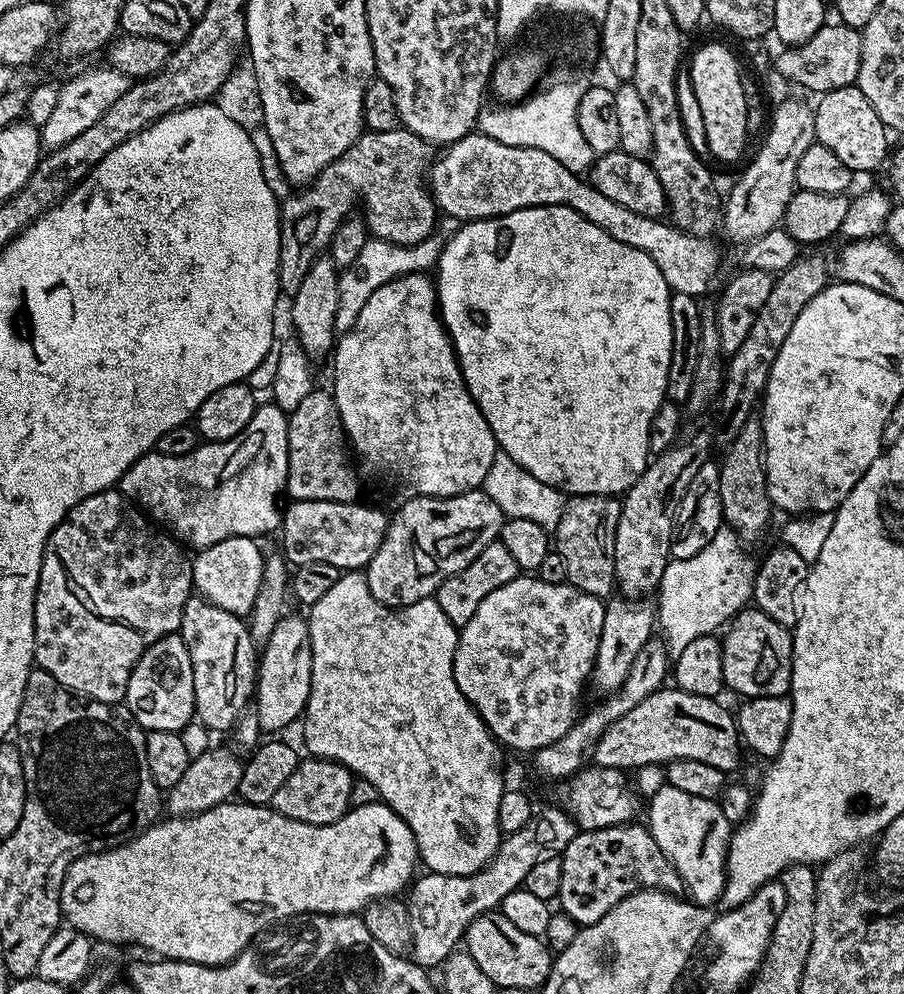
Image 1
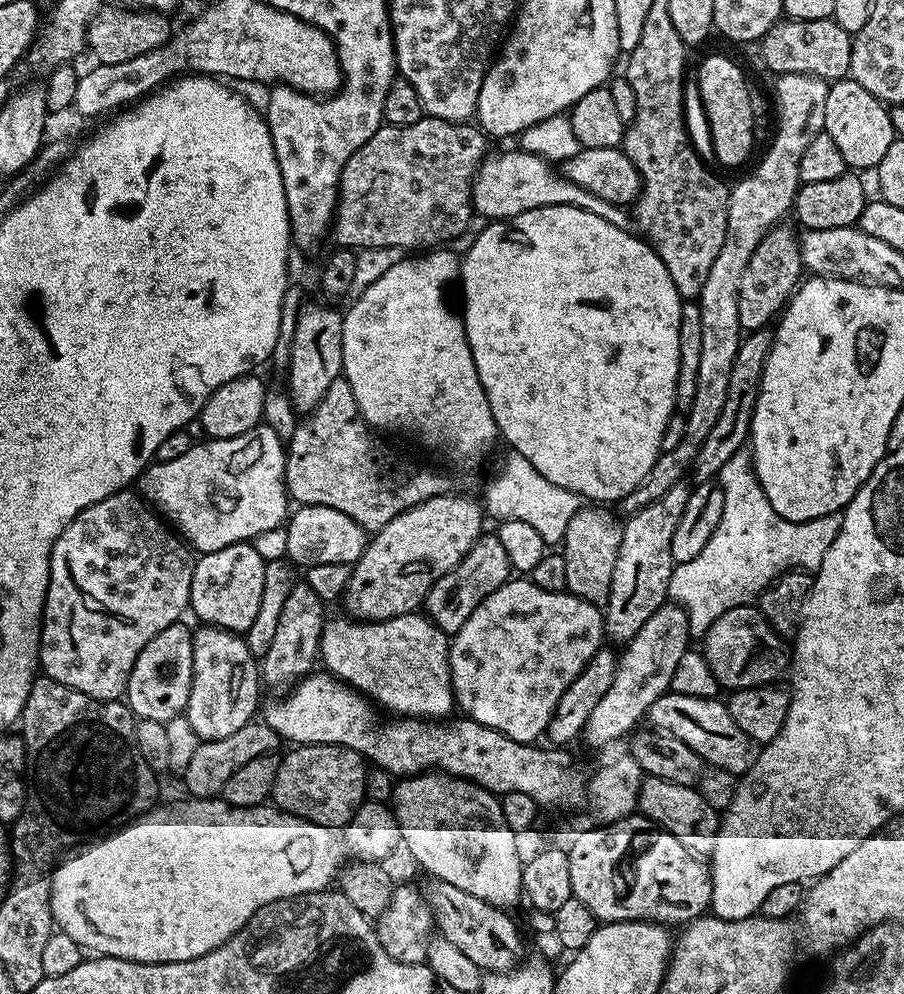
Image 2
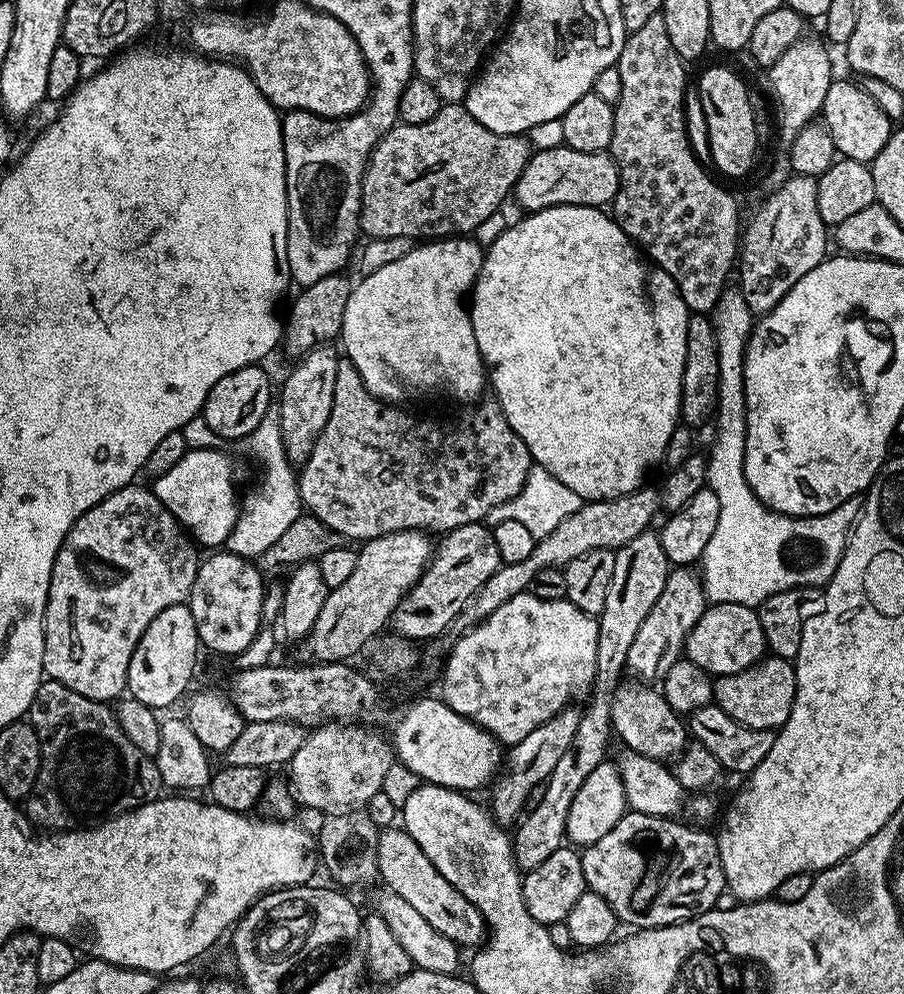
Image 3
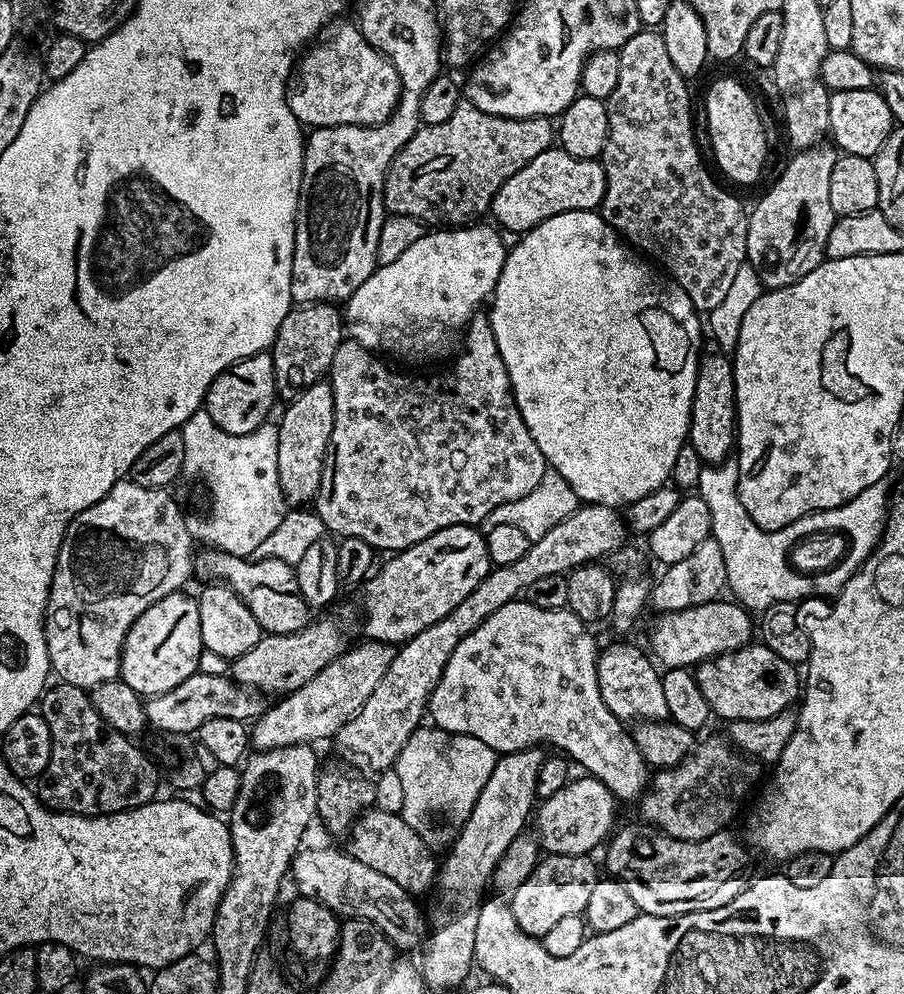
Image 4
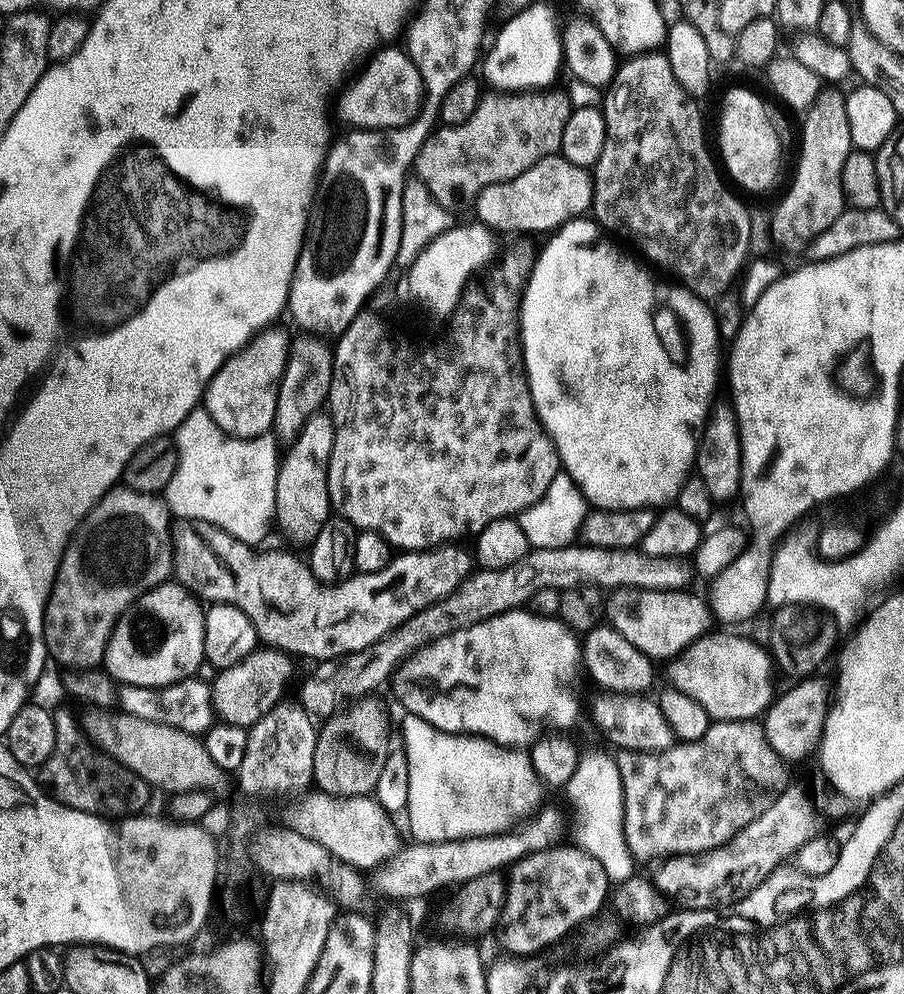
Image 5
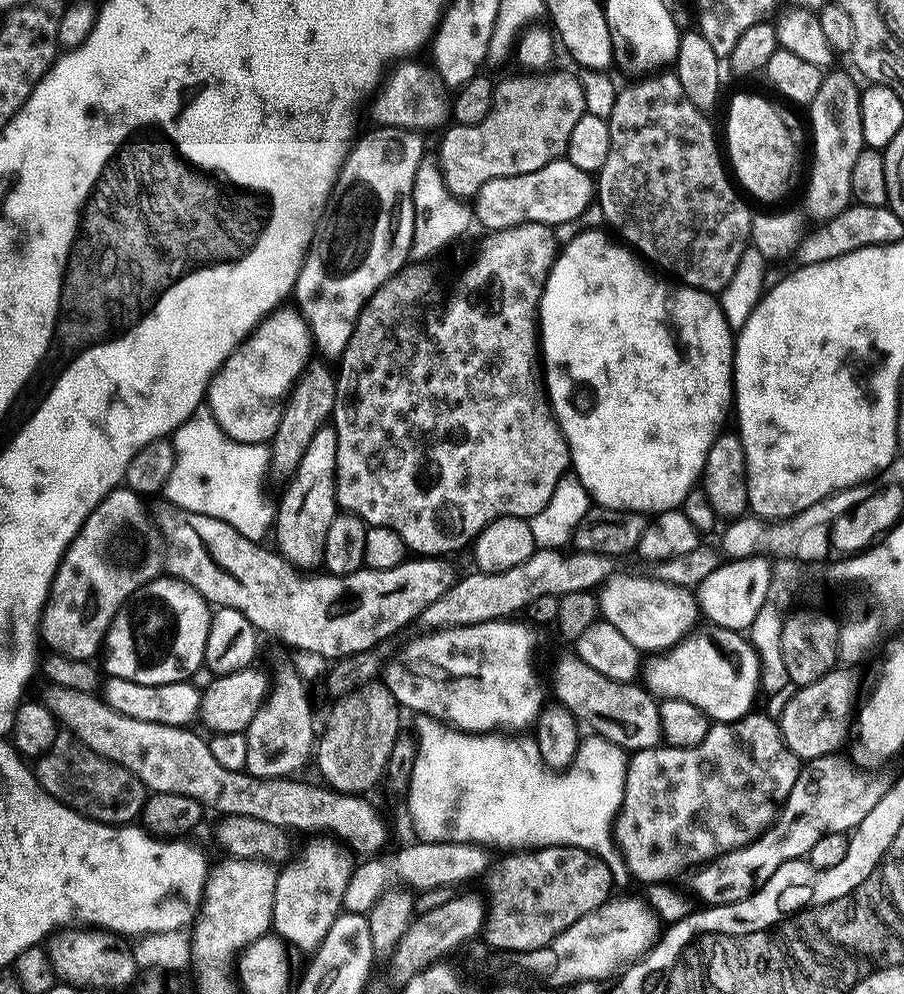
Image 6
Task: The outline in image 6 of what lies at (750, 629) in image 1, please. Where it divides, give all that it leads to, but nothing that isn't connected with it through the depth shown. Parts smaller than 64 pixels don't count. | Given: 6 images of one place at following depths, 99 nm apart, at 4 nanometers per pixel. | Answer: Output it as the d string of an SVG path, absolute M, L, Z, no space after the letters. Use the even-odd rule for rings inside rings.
M617 571L609 575L598 588L598 612L603 619L610 622L625 637L630 638L632 645L644 654L656 654L667 650L683 639L685 634L693 627L696 616L698 620L698 601L687 588L679 588L661 580L648 576L631 576L628 572Z

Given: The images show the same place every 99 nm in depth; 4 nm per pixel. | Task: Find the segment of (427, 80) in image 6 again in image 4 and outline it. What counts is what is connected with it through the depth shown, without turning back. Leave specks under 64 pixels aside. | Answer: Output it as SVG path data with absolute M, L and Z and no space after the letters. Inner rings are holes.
M355 23L339 24L323 38L317 39L299 57L294 83L287 93L290 110L301 125L312 128L380 124L396 109L396 103L400 101L402 85L398 70L394 70L384 53L366 42Z

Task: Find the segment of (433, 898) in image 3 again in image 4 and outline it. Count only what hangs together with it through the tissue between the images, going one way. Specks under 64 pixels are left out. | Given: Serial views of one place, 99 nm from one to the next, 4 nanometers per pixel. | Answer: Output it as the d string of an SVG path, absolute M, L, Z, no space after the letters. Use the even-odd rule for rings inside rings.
M372 806L356 817L350 829L352 841L346 845L347 851L358 862L366 862L370 870L378 870L378 874L386 874L386 878L394 878L398 886L408 892L419 894L428 887L433 887L438 876L438 860L432 857L430 849L424 845L425 837L414 831L404 821L403 816L395 812L384 812Z

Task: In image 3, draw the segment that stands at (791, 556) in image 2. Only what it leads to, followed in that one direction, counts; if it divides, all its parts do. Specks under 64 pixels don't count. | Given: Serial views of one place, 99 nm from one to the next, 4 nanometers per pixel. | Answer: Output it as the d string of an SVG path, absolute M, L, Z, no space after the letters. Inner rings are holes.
M725 287L723 294L718 298L716 307L710 313L710 319L716 331L716 345L718 346L718 398L714 413L716 424L716 437L706 451L708 465L708 478L706 487L714 490L718 497L718 526L714 526L714 534L710 542L706 542L706 550L700 559L701 584L709 605L714 604L745 604L748 608L756 608L763 600L779 592L791 588L809 590L819 589L827 585L828 579L838 570L838 562L844 553L845 543L851 533L857 516L860 515L862 503L860 496L852 496L842 506L830 510L821 516L805 516L797 518L784 516L767 508L750 490L744 473L744 455L746 454L746 394L744 393L744 351L748 348L748 340L752 336L754 327L754 314L750 306L746 306L746 298L742 298L739 287ZM797 536L800 540L813 540L820 547L820 556L816 556L805 568L791 568L784 561L784 544L788 544Z

